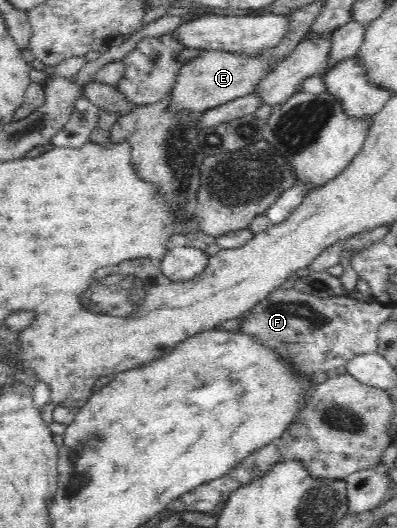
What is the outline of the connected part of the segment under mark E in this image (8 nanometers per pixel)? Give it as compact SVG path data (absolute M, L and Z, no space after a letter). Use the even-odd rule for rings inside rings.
M222 50L203 51L194 59L188 60L181 67L176 82L172 85L172 89L170 90L169 95L171 95L171 100L169 100L169 104L167 104L167 108L165 109L167 109L167 111L173 111L174 114L177 114L177 111L191 111L201 114L205 113L205 111L210 108L224 105L226 102L231 102L236 98L251 94L253 88L257 86L257 82L259 82L265 74L269 73L269 65L267 65L266 56L269 52L270 51L267 50L265 54L249 57L247 55Z

